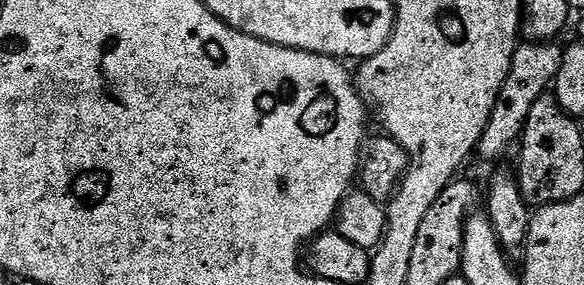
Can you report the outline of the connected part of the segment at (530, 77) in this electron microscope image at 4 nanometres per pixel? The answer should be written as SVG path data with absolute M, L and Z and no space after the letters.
M528 40L528 43L517 45L512 57L512 67L506 76L506 84L498 92L498 100L494 112L488 121L488 127L482 132L478 147L479 157L492 162L500 158L508 149L519 143L526 124L526 116L530 116L530 108L534 108L534 100L549 93L550 87L558 76L558 68L562 64L564 50L556 47L555 41Z

